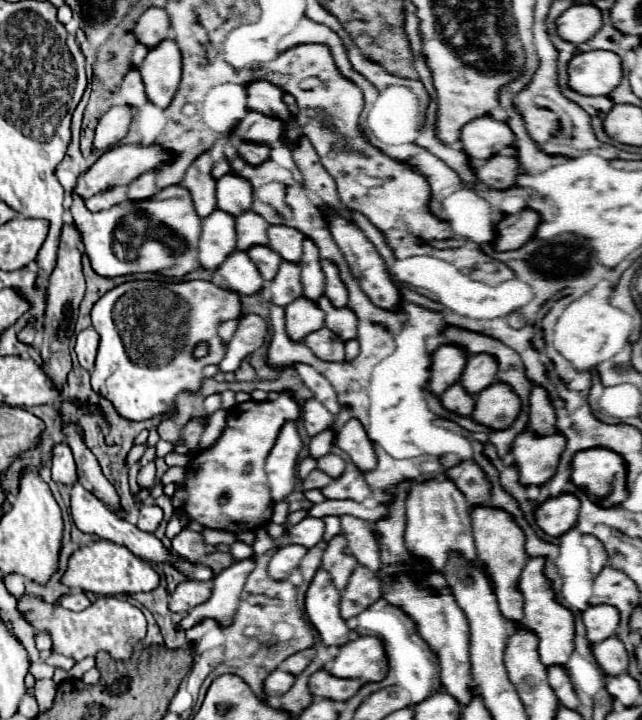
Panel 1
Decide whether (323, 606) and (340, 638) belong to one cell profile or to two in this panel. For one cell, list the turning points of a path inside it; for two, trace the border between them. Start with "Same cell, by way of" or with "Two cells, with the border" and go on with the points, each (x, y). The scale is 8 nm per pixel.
Same cell, by way of (325, 623)

